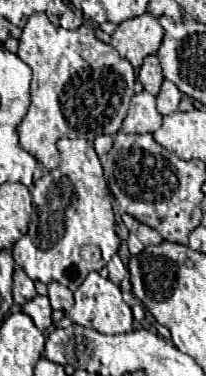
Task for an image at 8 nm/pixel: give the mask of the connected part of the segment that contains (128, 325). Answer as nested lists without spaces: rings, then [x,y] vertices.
[[[90,272],[86,276],[86,280],[82,282],[82,286],[74,292],[74,300],[76,304],[72,306],[72,310],[68,312],[68,316],[72,318],[72,322],[86,326],[86,328],[94,328],[102,334],[122,334],[122,332],[132,332],[132,310],[120,294],[120,288],[110,282],[108,278],[102,278],[98,272]]]

